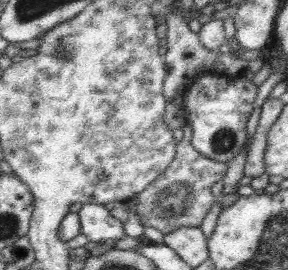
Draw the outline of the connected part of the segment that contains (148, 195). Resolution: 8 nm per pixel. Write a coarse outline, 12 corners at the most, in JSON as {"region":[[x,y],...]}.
{"region":[[183,127],[171,164],[123,201],[143,226],[201,226],[226,163]]}

